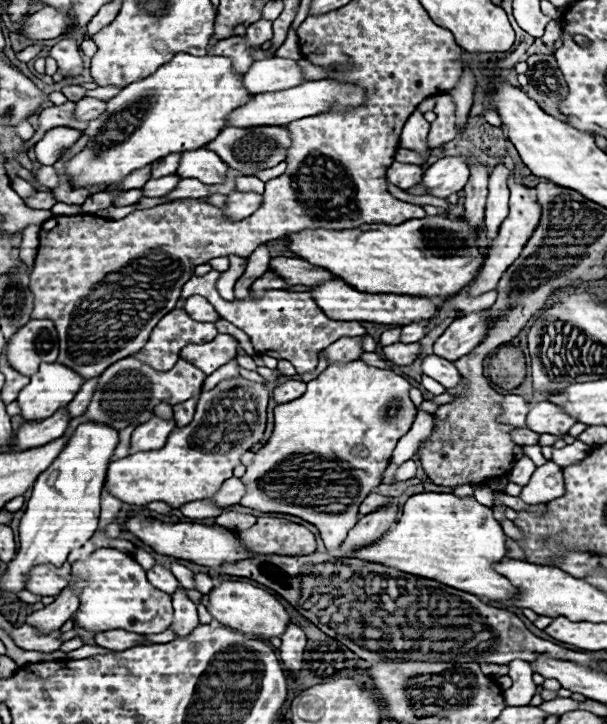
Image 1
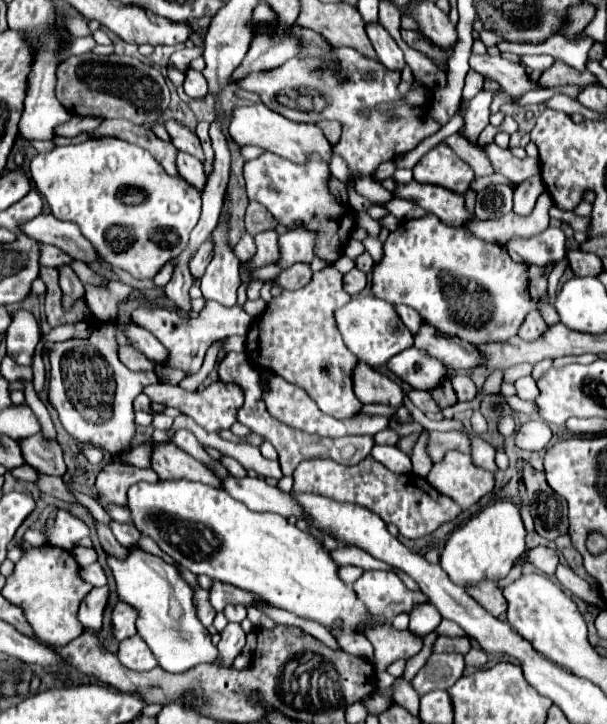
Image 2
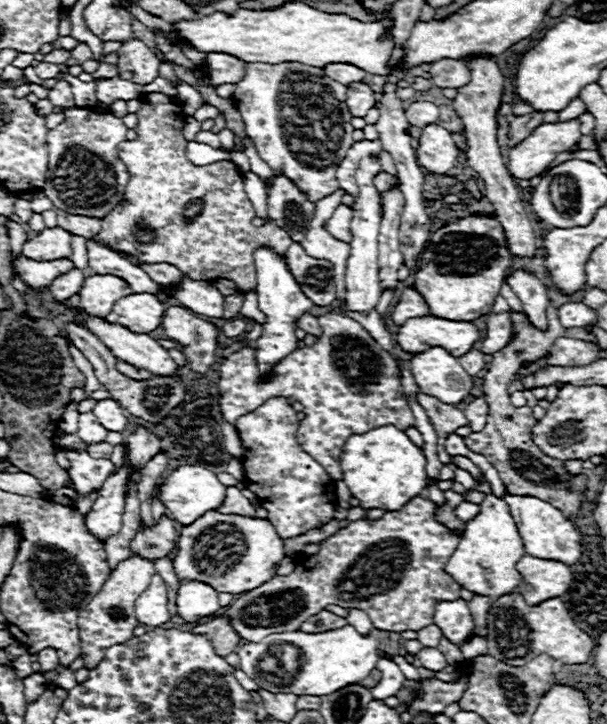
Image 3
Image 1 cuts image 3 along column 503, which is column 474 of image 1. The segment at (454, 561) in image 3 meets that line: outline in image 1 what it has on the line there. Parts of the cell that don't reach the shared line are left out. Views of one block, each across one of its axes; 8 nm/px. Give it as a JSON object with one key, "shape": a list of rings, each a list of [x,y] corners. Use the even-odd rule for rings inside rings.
{"shape":[[[434,492],[416,494],[408,498],[400,522],[378,542],[360,548],[354,558],[386,564],[414,576],[454,586],[456,590],[466,590],[474,596],[486,596],[494,602],[518,596],[510,580],[492,568],[494,562],[508,558],[502,526],[494,520],[492,508],[478,504],[474,498],[458,498],[454,494],[434,496]]]}

